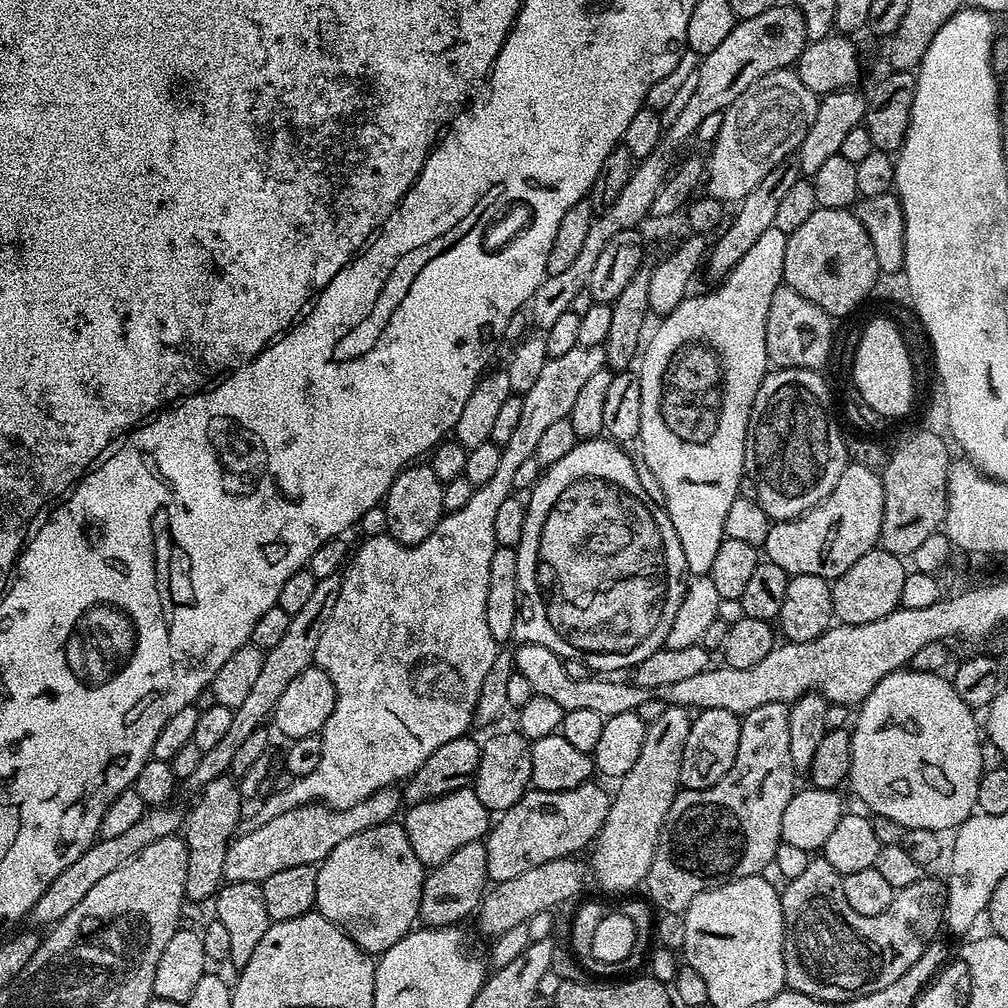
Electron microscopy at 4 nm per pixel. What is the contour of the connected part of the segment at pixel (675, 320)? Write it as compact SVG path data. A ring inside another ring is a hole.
M774 227L766 230L766 234L746 250L742 262L735 264L713 287L716 288L713 292L704 292L701 296L690 294L669 316L659 321L656 333L647 337L638 360L642 386L639 455L662 486L663 505L674 526L674 534L678 534L678 542L682 542L682 554L686 554L686 566L693 577L707 576L710 566L714 566L718 546L726 539L724 527L730 502L740 494L740 480L746 474L744 443L750 410L770 371L766 354L766 314L774 290L782 286L787 241L782 230Z

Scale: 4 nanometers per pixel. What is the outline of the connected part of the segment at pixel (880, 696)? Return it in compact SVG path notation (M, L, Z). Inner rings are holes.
M911 670L892 672L886 678L882 678L882 682L878 682L874 686L874 690L870 690L870 694L864 699L864 703L859 705L857 712L860 713L857 716L855 713L854 723L850 728L852 734L852 775L850 785L852 784L853 790L856 791L857 798L869 808L869 810L867 809L869 813L877 812L878 815L885 816L886 819L893 820L896 824L901 824L901 829L904 830L921 828L922 830L934 830L944 834L947 833L947 828L949 830L959 828L977 811L978 782L982 771L982 765L980 765L982 728L981 725L980 728L976 725L977 713L974 709L966 706L966 702L962 702L962 698L958 698L958 690L954 690L951 679L934 672L914 672Z

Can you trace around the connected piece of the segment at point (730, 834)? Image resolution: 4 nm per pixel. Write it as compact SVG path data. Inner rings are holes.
M766 702L766 706L758 706L755 710L743 713L740 716L738 754L734 754L734 766L730 766L730 770L726 770L726 774L722 774L722 778L718 778L718 782L714 782L714 786L706 786L702 790L689 788L676 793L674 802L670 806L670 814L666 814L664 829L656 847L656 857L654 862L650 862L650 870L648 871L648 879L646 881L648 896L657 904L657 909L660 912L679 912L683 914L690 906L690 902L694 902L694 898L698 898L698 894L702 894L707 888L714 888L718 884L726 884L728 881L737 880L738 878L761 875L765 871L763 868L767 864L769 867L775 861L776 851L782 843L780 838L782 834L782 813L786 811L786 806L790 803L792 795L798 791L798 783L796 784L798 773L794 762L790 762L790 714L788 709L789 705L786 704Z

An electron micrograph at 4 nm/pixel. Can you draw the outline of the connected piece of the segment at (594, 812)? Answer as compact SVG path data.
M589 782L574 790L529 790L522 798L518 798L518 802L514 802L514 806L499 813L484 840L489 881L501 884L506 882L506 878L518 878L518 874L534 870L534 866L542 866L542 862L554 862L567 856L575 857L584 847L587 849L599 836L612 805L609 789L607 792L602 785L596 783Z

